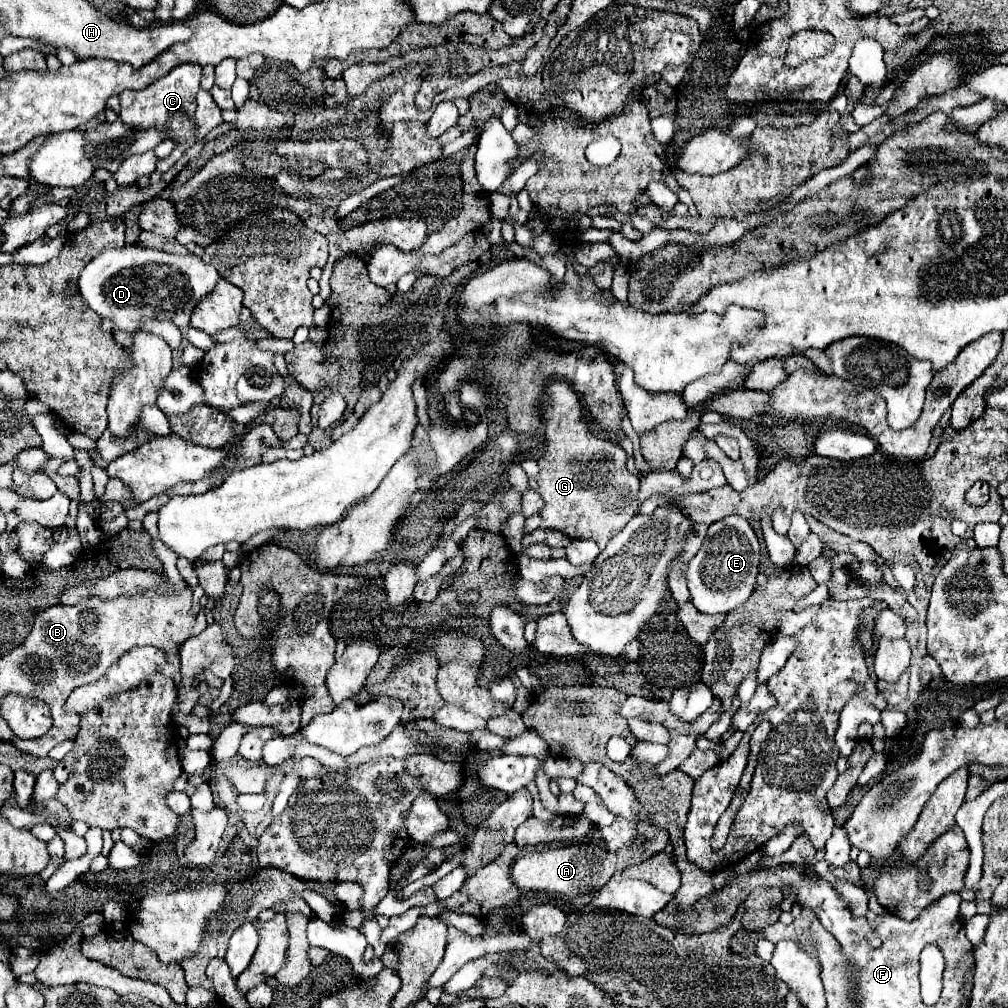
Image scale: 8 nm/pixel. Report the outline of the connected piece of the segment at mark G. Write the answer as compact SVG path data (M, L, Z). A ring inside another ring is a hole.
M551 382L541 408L547 420L547 452L537 462L537 492L543 498L539 528L561 530L569 538L591 538L599 550L605 550L613 532L639 512L639 478L625 468L627 454L619 444L591 434L583 422L579 398L567 382Z

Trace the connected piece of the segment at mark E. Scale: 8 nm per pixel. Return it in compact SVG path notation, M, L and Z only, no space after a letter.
M727 516L709 526L709 540L693 556L685 578L691 602L705 614L727 614L741 606L755 590L755 576L759 568L759 540L751 524L741 516Z

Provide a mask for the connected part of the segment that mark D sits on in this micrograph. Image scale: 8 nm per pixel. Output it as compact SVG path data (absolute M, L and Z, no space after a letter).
M125 244L123 248L105 250L83 268L79 276L79 292L91 310L115 322L115 330L133 334L141 318L157 318L157 320L171 320L181 332L187 332L195 304L215 288L217 278L219 272L213 266L205 264L197 254L177 256L177 254L167 254L163 250L145 248L141 244Z

